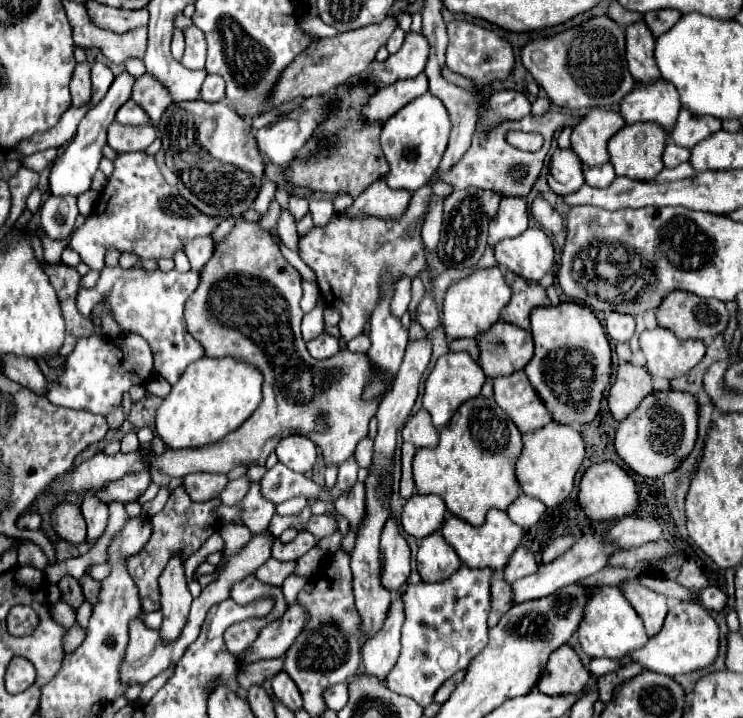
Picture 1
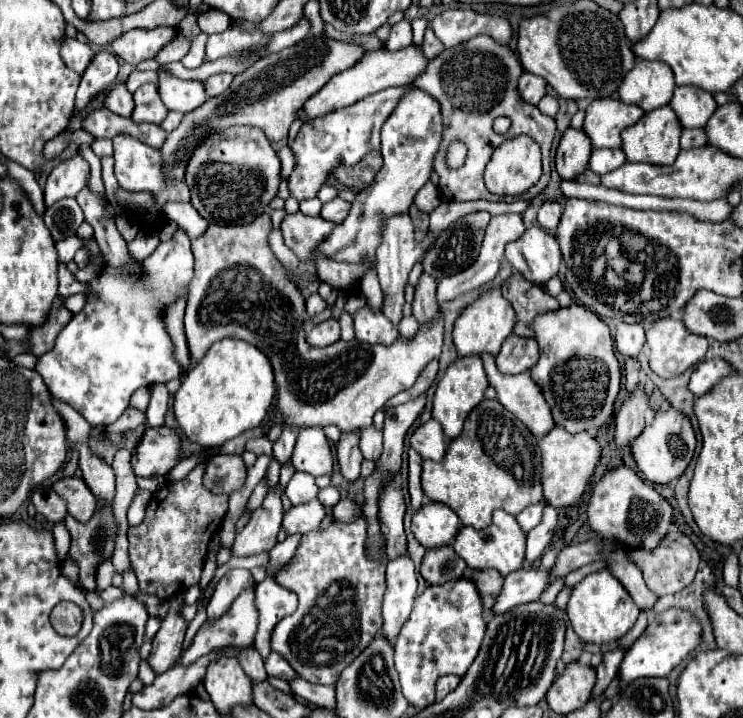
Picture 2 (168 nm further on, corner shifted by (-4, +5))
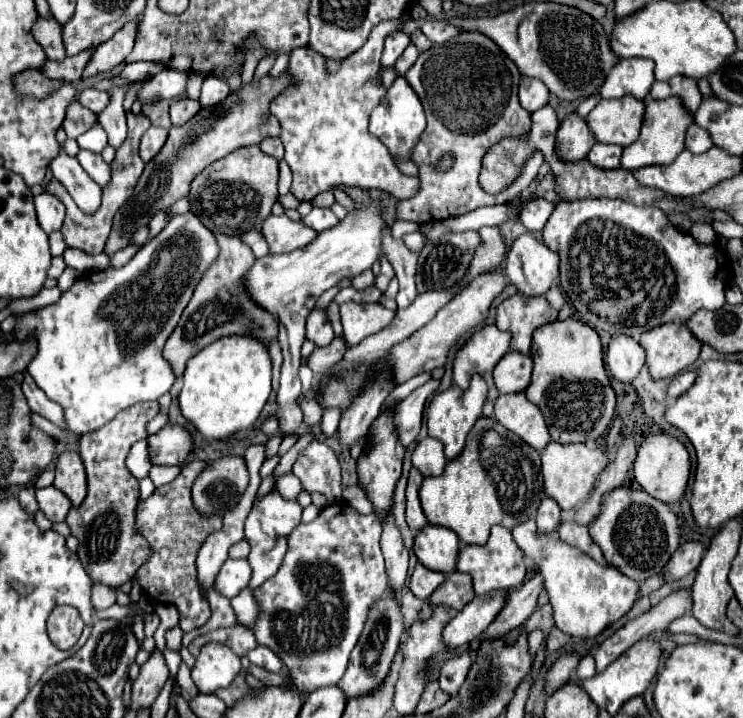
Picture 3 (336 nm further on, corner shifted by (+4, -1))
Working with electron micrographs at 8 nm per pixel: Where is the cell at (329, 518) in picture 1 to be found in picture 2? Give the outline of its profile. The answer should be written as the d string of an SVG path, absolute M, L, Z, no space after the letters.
M312 499L302 505L292 505L282 519L282 529L286 535L294 533L308 533L316 529L324 519L324 507L320 505L318 499Z

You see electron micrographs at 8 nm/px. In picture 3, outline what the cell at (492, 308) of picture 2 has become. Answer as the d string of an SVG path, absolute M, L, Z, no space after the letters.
M486 325L478 329L454 355L454 383L468 389L470 377L474 373L482 375L484 371L492 371L494 365L508 353L508 343L508 331L500 331L496 325Z

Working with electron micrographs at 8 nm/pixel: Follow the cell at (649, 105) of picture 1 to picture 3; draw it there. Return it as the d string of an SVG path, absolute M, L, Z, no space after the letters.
M620 59L618 65L606 77L606 83L600 89L600 97L604 99L622 99L624 95L632 95L640 101L652 89L654 83L654 63L648 59Z

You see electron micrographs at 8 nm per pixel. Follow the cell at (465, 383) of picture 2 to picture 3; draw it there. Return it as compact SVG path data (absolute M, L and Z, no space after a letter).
M472 375L468 391L452 385L446 391L440 391L432 397L432 401L428 405L428 435L442 441L446 459L454 459L462 451L468 431L472 429L476 419L482 415L482 405L486 401L486 393L488 393L488 389L486 389L486 381L482 379L482 375Z

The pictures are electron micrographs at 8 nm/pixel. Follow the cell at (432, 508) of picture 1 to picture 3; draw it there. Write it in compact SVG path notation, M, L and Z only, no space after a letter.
M430 523L416 531L414 553L422 565L434 571L450 573L456 567L460 539L446 527L432 527Z

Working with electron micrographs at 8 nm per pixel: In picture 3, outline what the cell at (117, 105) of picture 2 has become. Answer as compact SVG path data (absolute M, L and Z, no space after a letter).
M84 89L80 93L80 103L98 115L100 111L104 111L104 107L108 107L108 91Z

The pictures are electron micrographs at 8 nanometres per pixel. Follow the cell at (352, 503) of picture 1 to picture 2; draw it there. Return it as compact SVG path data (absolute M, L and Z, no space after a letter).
M350 431L342 433L338 441L338 463L348 481L356 481L360 477L360 463L362 463L362 453L360 453L360 431Z

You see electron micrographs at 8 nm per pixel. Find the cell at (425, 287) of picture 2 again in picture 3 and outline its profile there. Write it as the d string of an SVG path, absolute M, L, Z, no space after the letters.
M390 227L384 231L382 237L382 253L388 257L392 263L396 277L400 281L400 291L398 291L398 305L410 305L418 291L416 291L416 259L418 255L412 253L400 239L394 239L390 235Z

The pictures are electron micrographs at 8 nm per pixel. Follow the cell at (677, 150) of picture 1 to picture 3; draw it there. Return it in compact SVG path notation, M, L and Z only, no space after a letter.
M692 123L692 125L688 127L686 139L684 139L684 147L686 147L688 151L692 151L692 153L706 153L712 145L714 145L714 143L712 143L710 135L708 135L702 127L698 127L696 123Z

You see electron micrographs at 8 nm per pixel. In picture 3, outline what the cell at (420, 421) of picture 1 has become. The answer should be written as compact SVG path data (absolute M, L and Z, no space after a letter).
M426 437L422 439L414 453L412 453L412 465L426 477L426 475L440 475L446 467L446 457L442 451L442 443Z

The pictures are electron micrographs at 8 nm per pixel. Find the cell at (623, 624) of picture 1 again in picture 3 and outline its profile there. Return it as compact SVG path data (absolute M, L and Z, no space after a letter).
M528 519L512 529L512 537L522 553L534 561L544 575L550 605L554 607L554 621L560 631L578 639L596 639L604 629L622 619L636 601L638 583L616 571L614 567L602 567L582 551L566 545L550 535L536 531L534 519Z

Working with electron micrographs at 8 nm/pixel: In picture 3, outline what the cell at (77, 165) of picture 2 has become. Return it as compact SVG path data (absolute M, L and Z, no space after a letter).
M44 191L44 193L34 197L34 207L36 207L38 223L46 233L62 227L64 203L60 199L56 199L54 195L48 195L48 191Z

